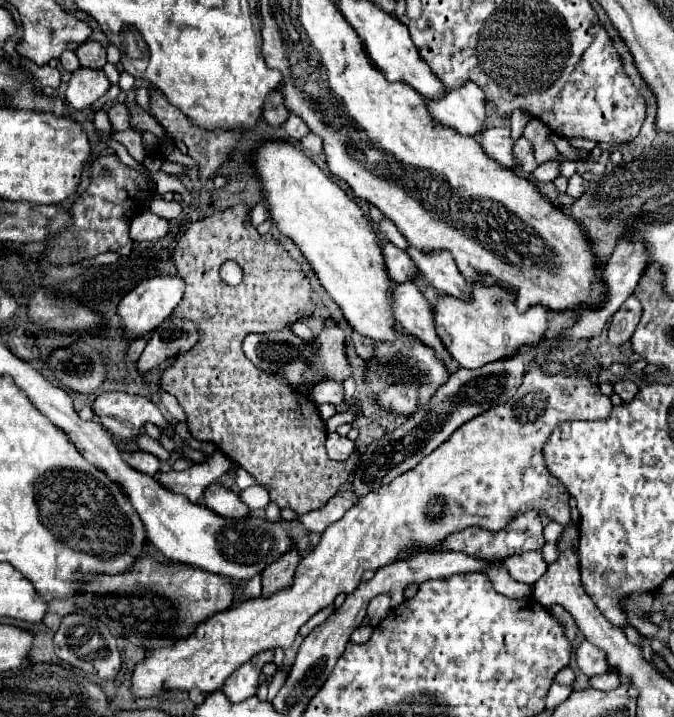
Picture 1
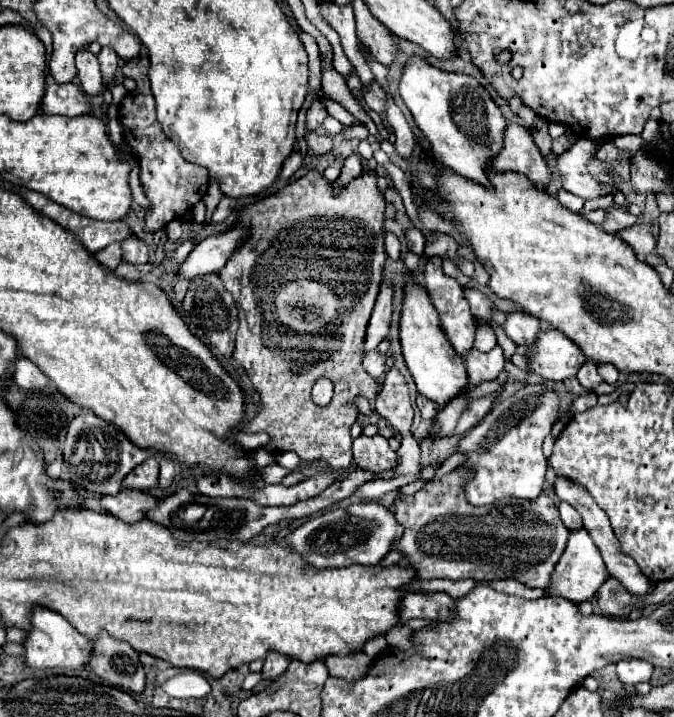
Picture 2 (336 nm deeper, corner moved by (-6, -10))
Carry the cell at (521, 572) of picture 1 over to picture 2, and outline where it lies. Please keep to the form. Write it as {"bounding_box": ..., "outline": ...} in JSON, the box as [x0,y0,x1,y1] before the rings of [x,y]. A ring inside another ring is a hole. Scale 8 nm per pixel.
{"bounding_box":[546,528,608,604],"outline":[[[580,528],[570,534],[566,550],[554,570],[554,582],[550,584],[550,588],[546,588],[546,594],[554,594],[554,596],[566,598],[574,604],[580,604],[580,602],[588,600],[590,596],[594,596],[606,578],[608,578],[608,570],[600,556],[600,550],[592,544],[590,534],[584,528]]]}

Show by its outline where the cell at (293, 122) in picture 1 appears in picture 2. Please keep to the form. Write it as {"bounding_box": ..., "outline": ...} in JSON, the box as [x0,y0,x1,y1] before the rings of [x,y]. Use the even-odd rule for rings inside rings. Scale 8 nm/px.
{"bounding_box":[306,100,328,130],"outline":[[[314,100],[312,102],[312,106],[308,108],[308,112],[306,112],[306,118],[308,118],[308,128],[310,130],[318,130],[320,126],[322,126],[322,122],[324,122],[324,118],[328,116],[328,112],[326,112],[326,106],[320,102],[320,100]]]}

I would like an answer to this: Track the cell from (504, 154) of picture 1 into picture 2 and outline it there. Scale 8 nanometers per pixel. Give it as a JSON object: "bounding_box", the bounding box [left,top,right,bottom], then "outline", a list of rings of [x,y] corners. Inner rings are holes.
{"bounding_box":[556,138,618,200],"outline":[[[580,138],[568,152],[564,152],[560,156],[556,170],[562,174],[564,190],[568,190],[584,200],[616,194],[618,188],[614,184],[598,182],[588,174],[586,162],[592,158],[590,152],[592,152],[592,142],[586,138]]]}

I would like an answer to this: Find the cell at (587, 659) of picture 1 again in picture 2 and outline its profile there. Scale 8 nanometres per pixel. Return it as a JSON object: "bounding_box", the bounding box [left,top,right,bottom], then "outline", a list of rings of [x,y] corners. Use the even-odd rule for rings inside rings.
{"bounding_box":[616,658,654,684],"outline":[[[630,658],[630,660],[620,660],[616,666],[618,678],[624,684],[638,684],[638,682],[648,682],[652,678],[654,666],[648,660],[640,658]]]}

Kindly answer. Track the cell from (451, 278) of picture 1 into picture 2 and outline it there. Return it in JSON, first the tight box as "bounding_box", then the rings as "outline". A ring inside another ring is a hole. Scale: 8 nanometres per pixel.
{"bounding_box":[504,314,542,346],"outline":[[[508,314],[508,324],[504,324],[504,328],[518,346],[534,346],[542,332],[542,322],[530,314]]]}

